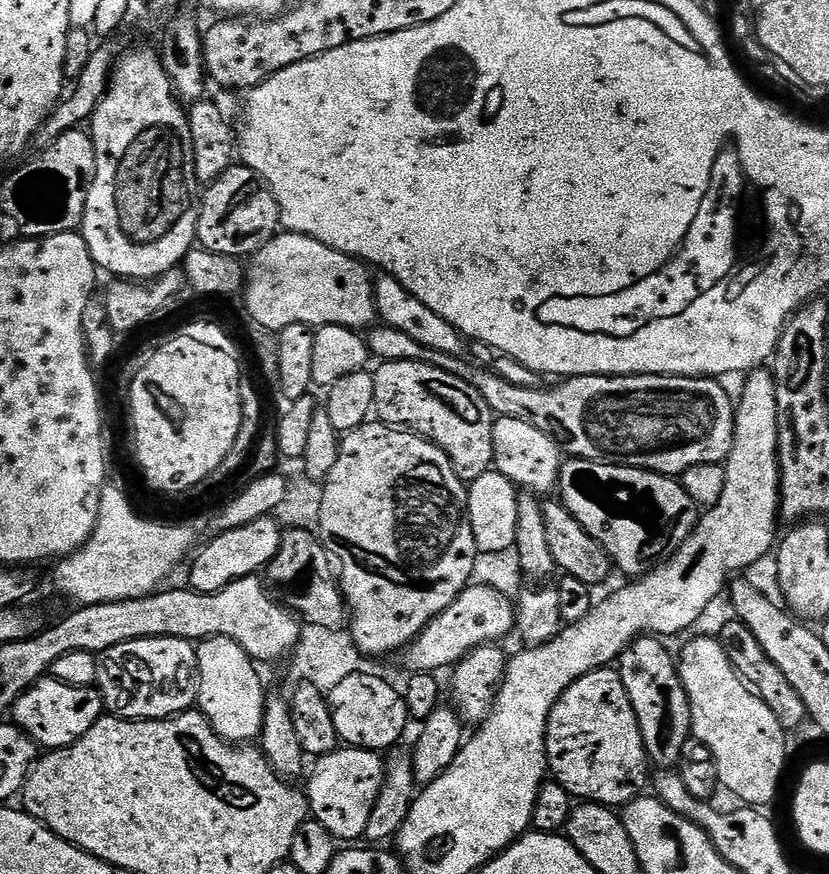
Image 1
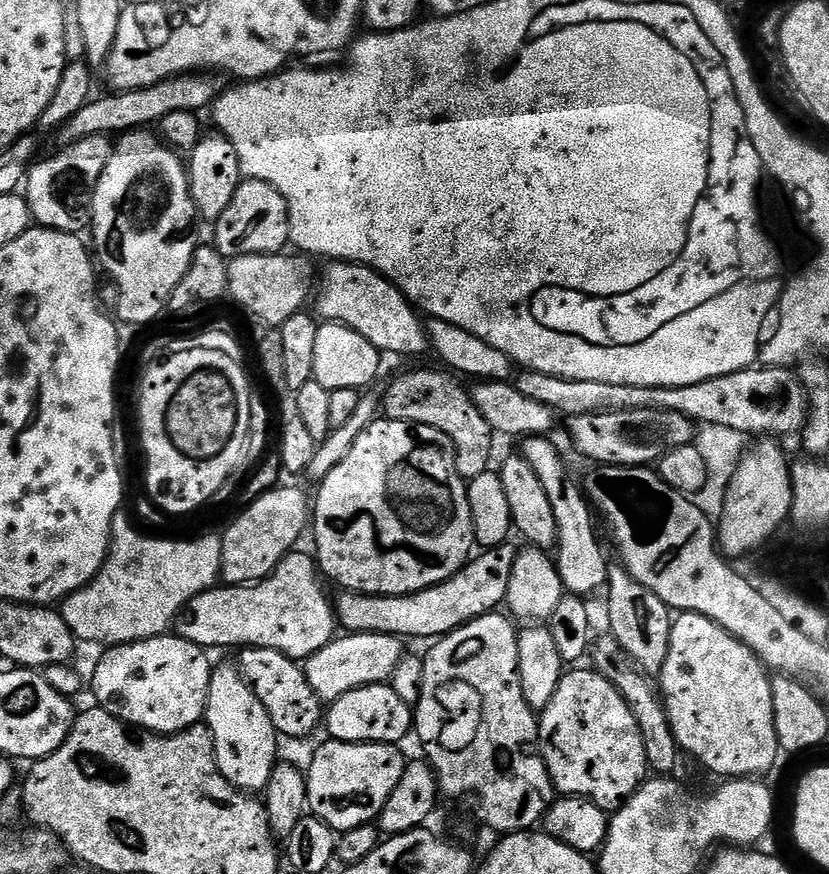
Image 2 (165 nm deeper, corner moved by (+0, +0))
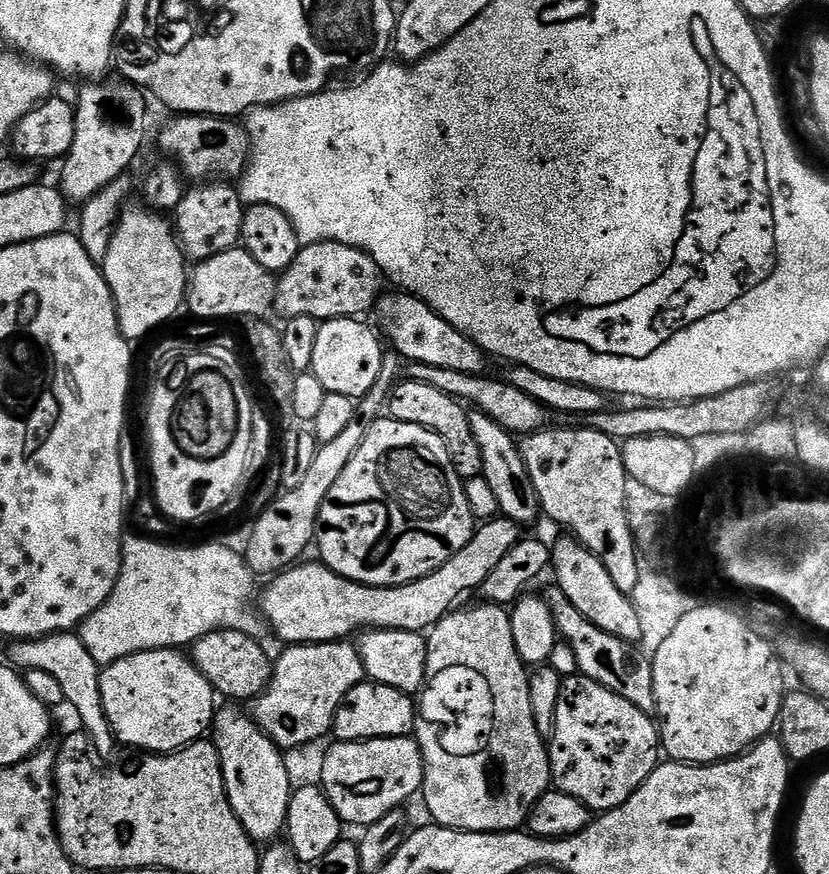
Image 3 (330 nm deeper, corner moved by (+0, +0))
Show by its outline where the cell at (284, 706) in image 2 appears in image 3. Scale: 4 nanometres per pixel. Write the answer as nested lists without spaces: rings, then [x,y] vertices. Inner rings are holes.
[[[221,630],[206,634],[191,645],[190,659],[221,697],[229,696],[232,699],[229,701],[232,702],[240,702],[236,700],[252,702],[263,692],[272,677],[273,661],[270,656],[268,660],[264,646],[261,641],[241,632]]]

